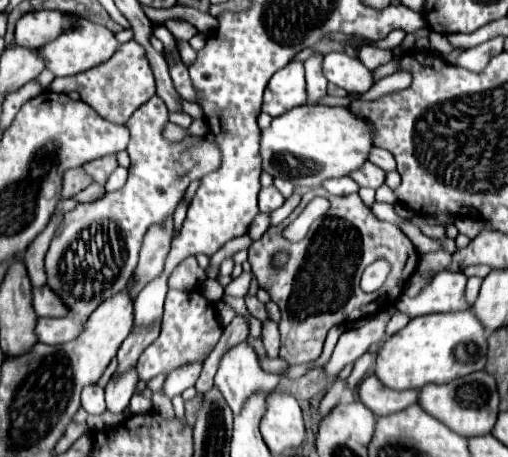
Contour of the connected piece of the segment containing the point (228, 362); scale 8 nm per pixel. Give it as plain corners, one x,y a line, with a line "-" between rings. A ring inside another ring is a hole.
243,341
221,357
215,387
219,387
223,399
227,399
231,411
239,413
253,391
273,391
279,379
279,375
261,369
255,349

